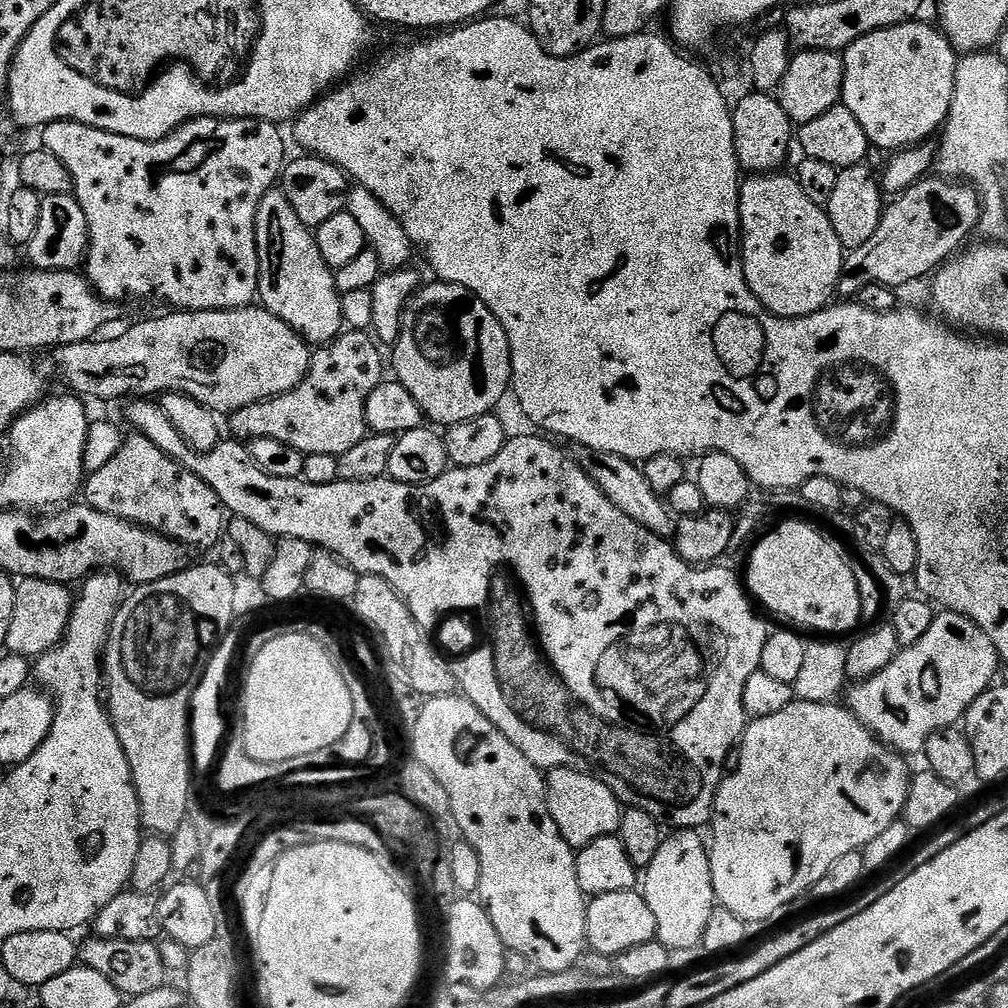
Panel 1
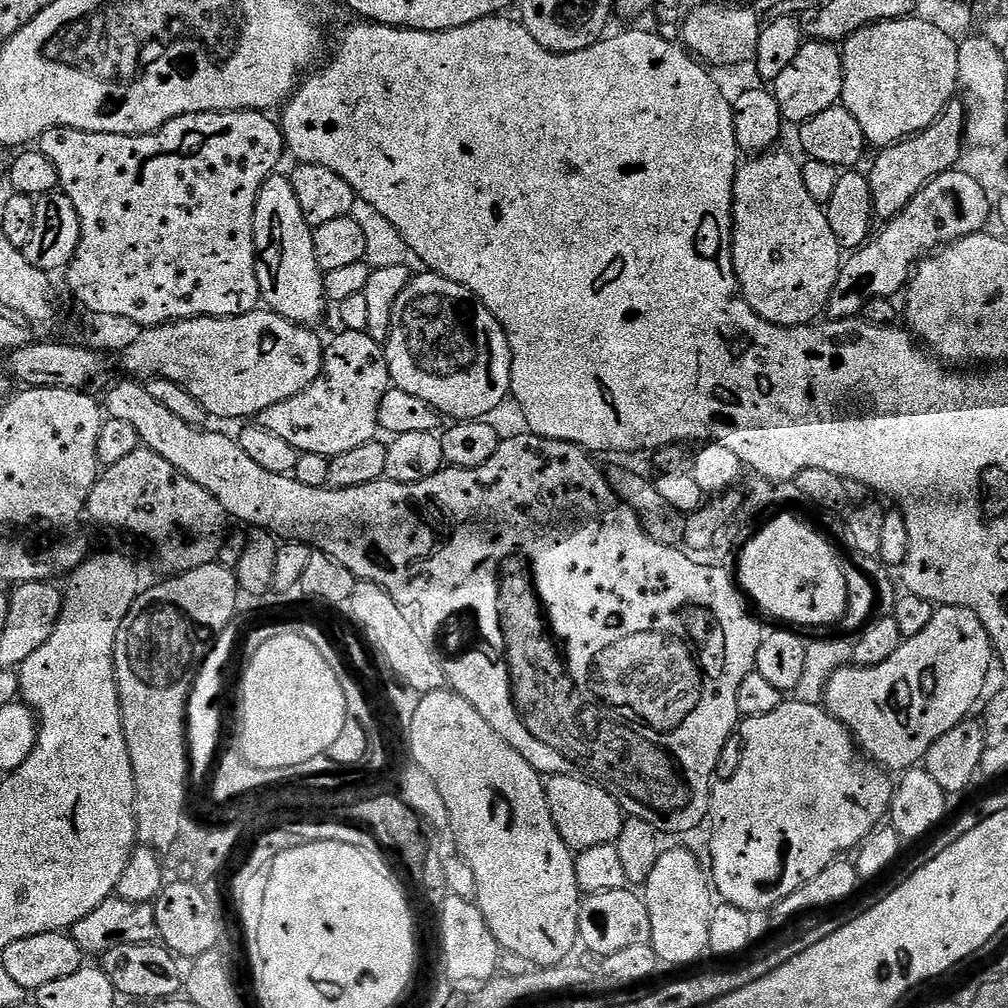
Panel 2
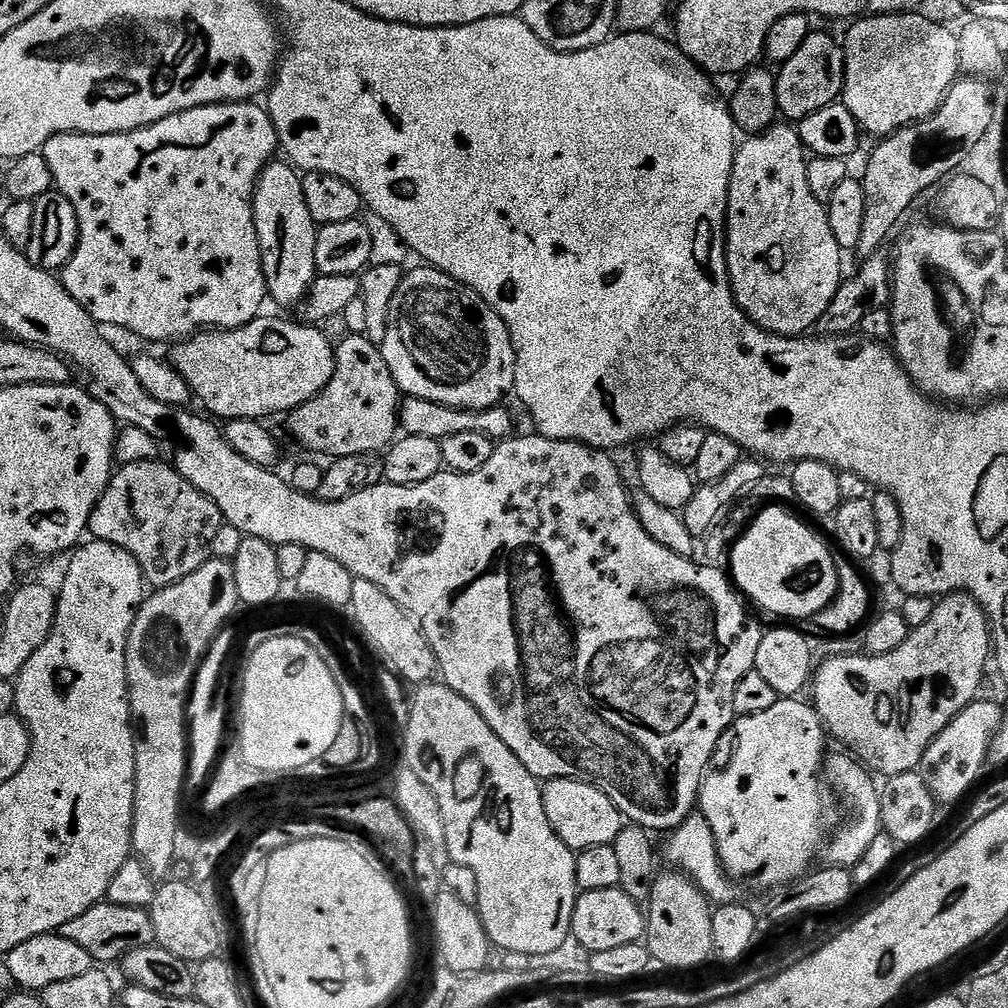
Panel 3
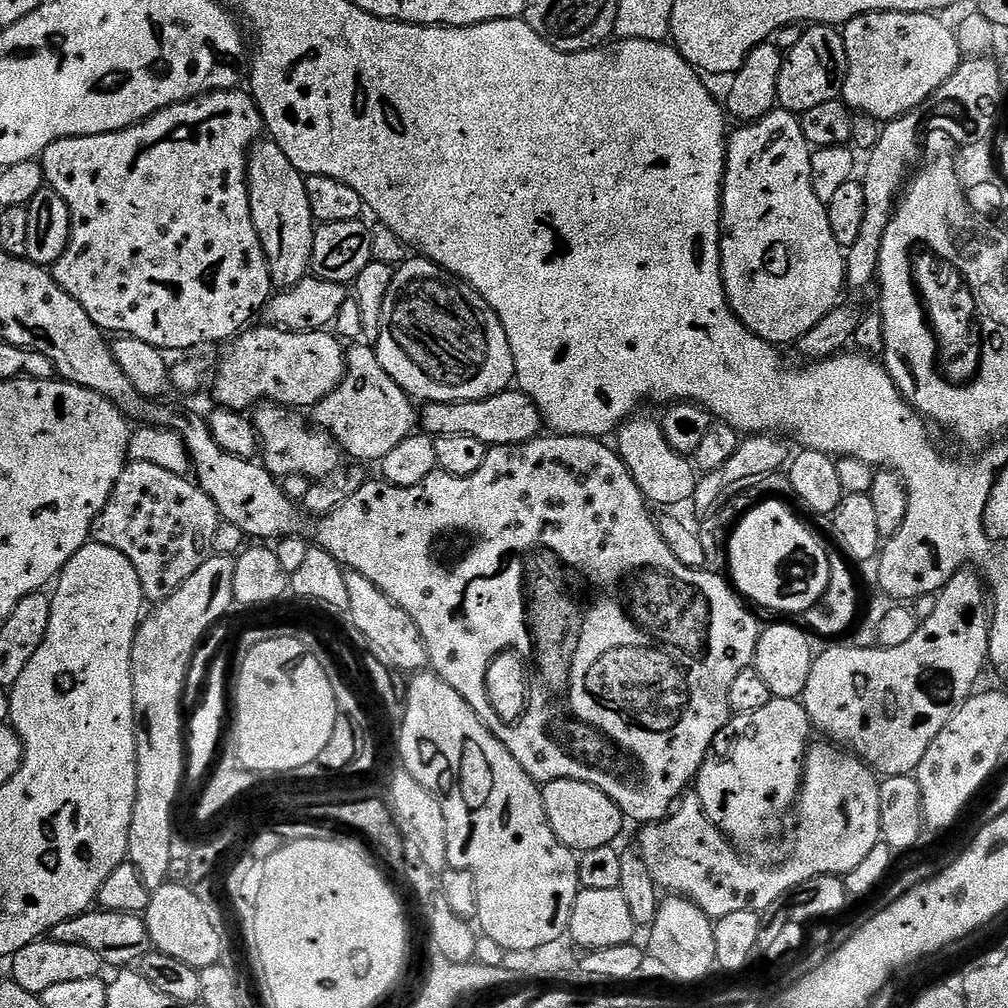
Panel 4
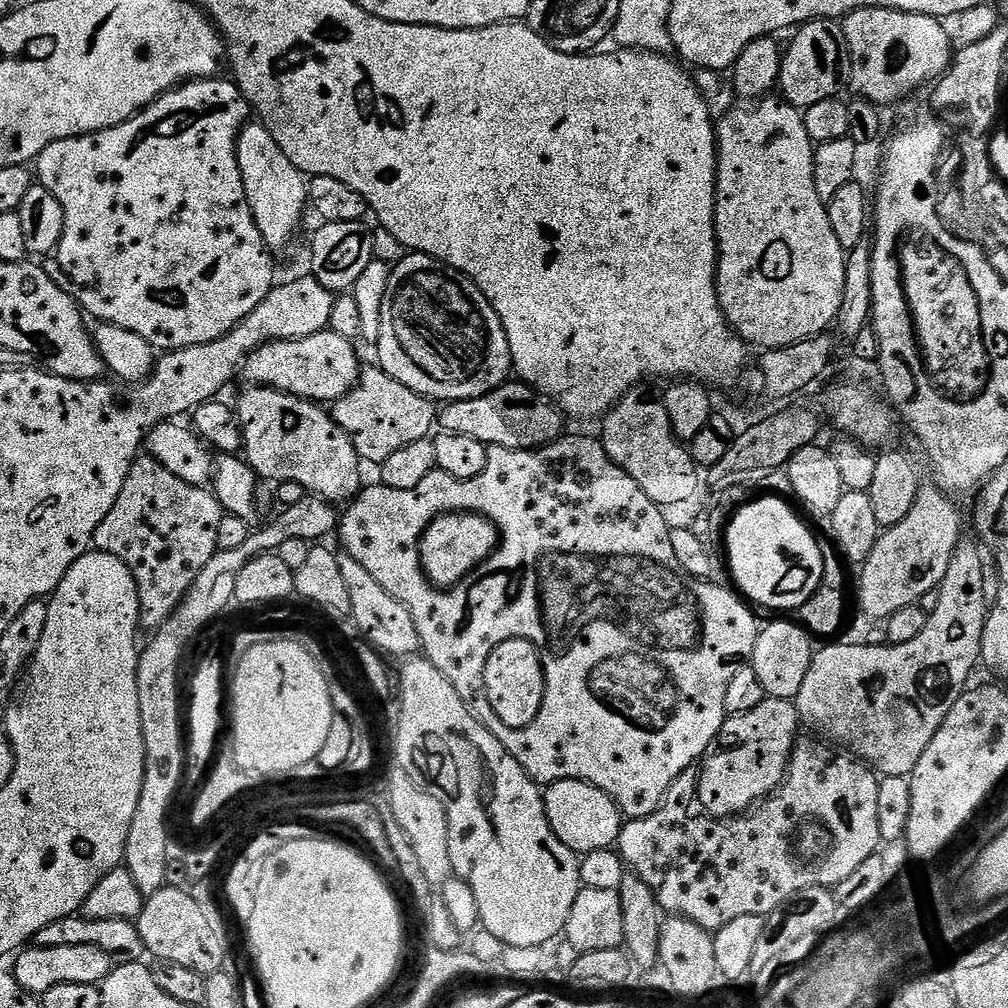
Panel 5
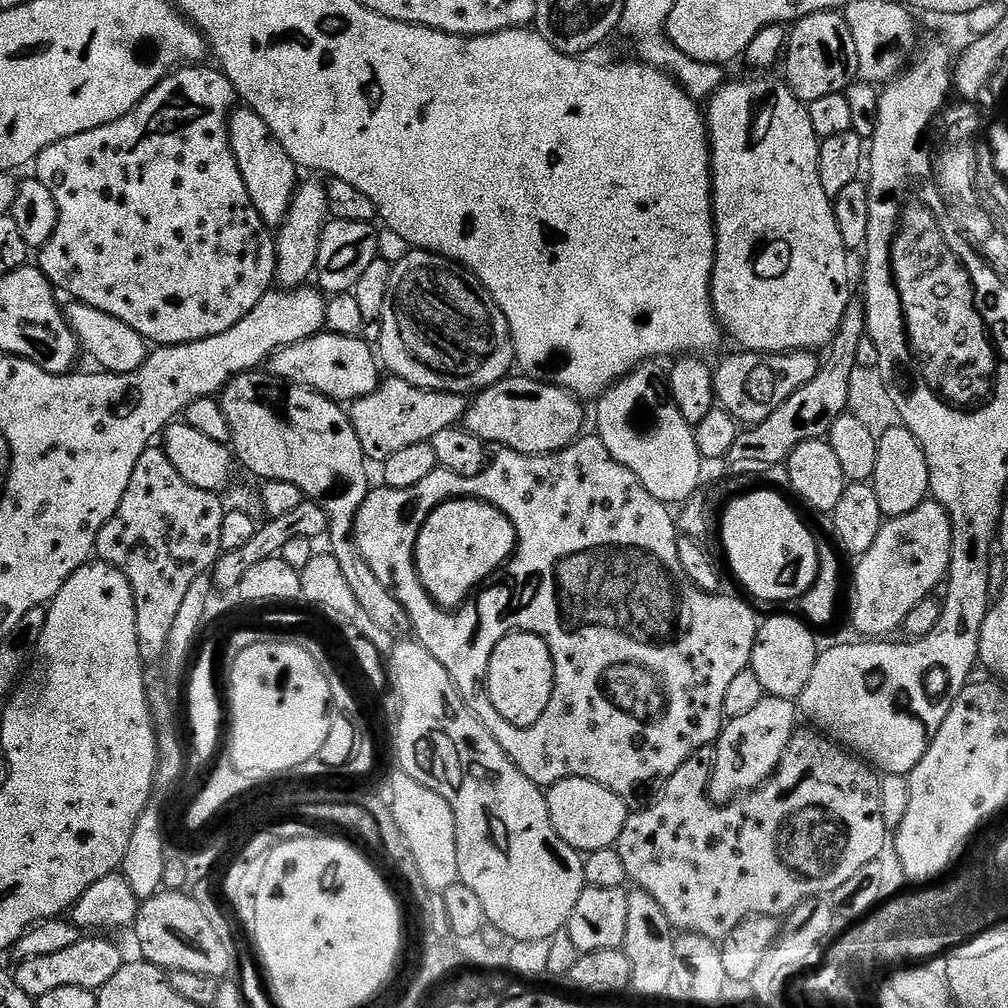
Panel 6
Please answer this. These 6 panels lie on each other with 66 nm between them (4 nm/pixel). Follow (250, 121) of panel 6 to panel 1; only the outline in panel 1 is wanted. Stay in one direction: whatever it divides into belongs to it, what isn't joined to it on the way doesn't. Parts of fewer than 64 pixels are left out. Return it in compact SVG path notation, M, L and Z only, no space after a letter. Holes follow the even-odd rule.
M273 190L265 192L262 202L258 206L258 214L256 215L256 245L258 246L258 266L260 267L260 291L258 293L259 303L270 314L274 314L278 318L282 318L282 322L286 322L286 326L290 326L297 334L303 336L312 346L327 346L341 335L344 328L344 319L342 318L342 306L340 298L342 293L336 289L336 273L328 267L326 258L322 258L322 250L318 250L318 242L316 241L313 229L308 228L304 223L296 217L294 210L288 205L288 199L284 197L283 191Z

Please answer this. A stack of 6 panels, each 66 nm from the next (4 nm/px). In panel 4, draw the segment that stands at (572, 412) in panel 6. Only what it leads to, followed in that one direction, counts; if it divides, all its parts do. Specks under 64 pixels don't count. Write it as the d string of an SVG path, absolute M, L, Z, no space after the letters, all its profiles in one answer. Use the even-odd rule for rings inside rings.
M509 390L499 392L485 400L462 402L428 402L419 409L418 420L423 431L435 438L446 434L470 434L478 442L497 444L524 444L534 440L542 432L542 417L538 406L524 392Z

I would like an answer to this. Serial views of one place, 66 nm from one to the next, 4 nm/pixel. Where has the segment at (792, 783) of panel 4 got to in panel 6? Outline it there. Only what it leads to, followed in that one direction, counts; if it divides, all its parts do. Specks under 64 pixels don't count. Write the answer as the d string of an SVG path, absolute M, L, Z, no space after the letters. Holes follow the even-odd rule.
M765 695L754 710L742 714L742 718L727 721L720 729L720 736L714 745L714 755L710 760L707 797L713 804L729 804L760 785L765 784L782 762L786 746L793 732L797 731L798 708L791 700Z

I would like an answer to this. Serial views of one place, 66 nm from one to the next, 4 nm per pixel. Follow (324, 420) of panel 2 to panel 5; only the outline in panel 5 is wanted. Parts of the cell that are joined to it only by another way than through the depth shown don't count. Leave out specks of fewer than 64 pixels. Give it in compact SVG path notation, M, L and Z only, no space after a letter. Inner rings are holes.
M379 366L365 367L360 383L335 401L330 411L334 422L338 422L354 442L361 461L368 463L369 460L373 466L383 464L390 454L402 450L402 446L410 446L410 442L429 439L438 424L438 408L433 401L402 386L402 382L390 378Z

